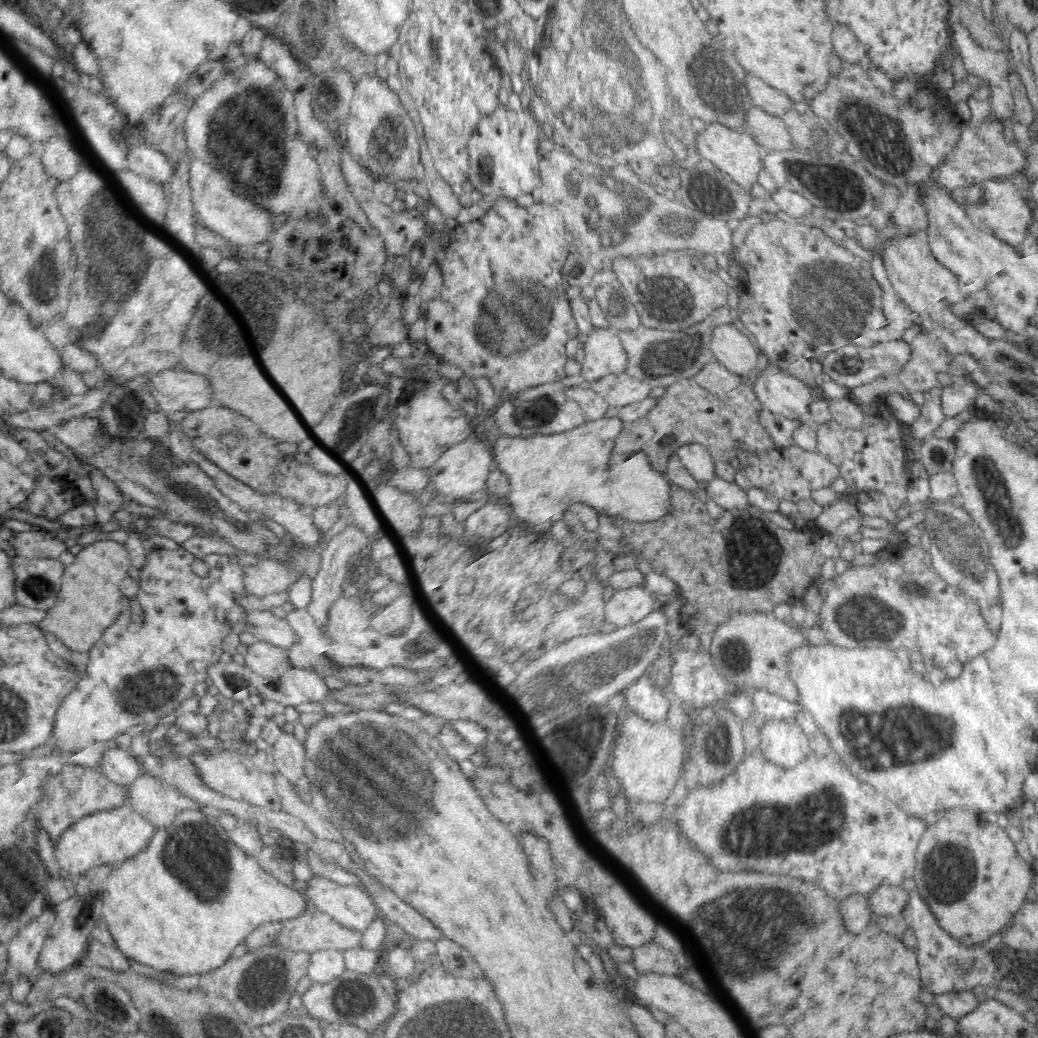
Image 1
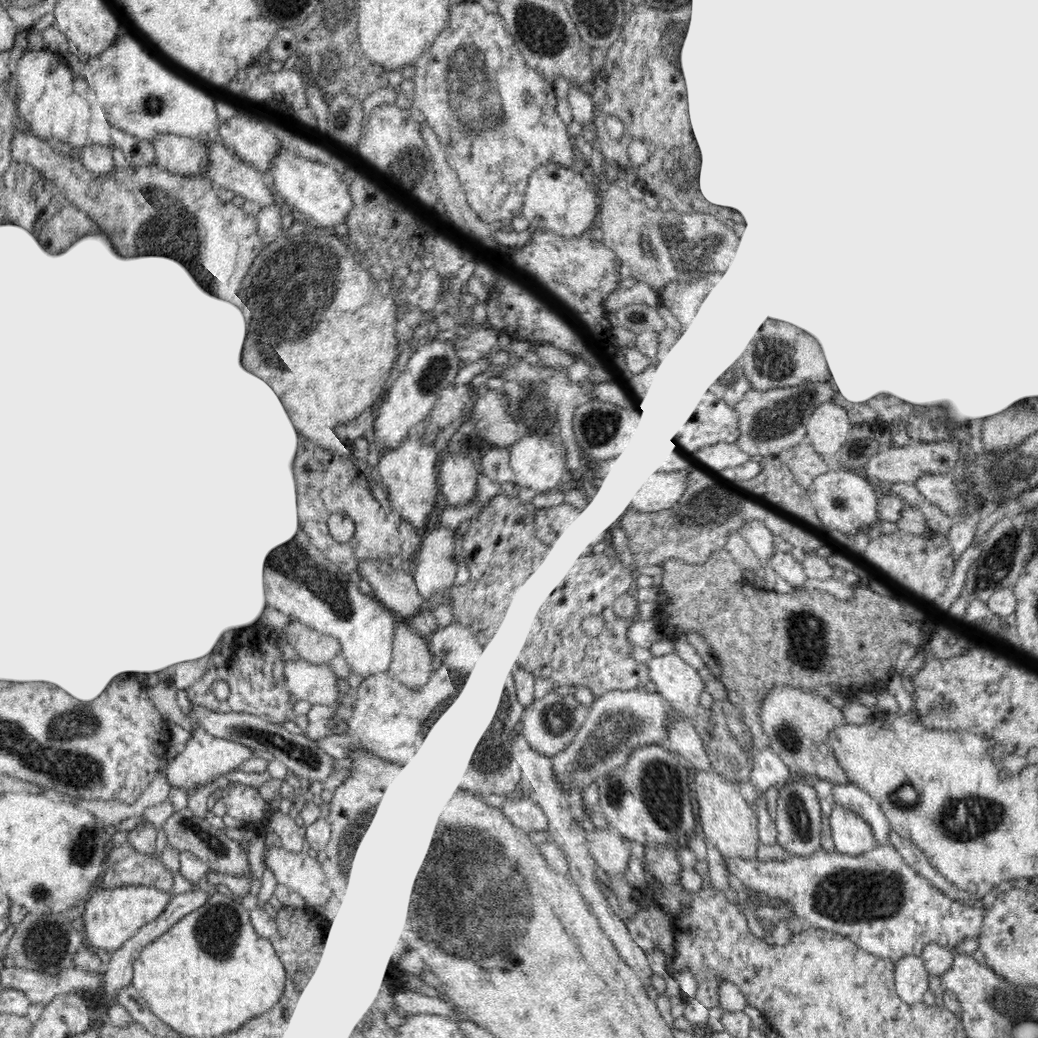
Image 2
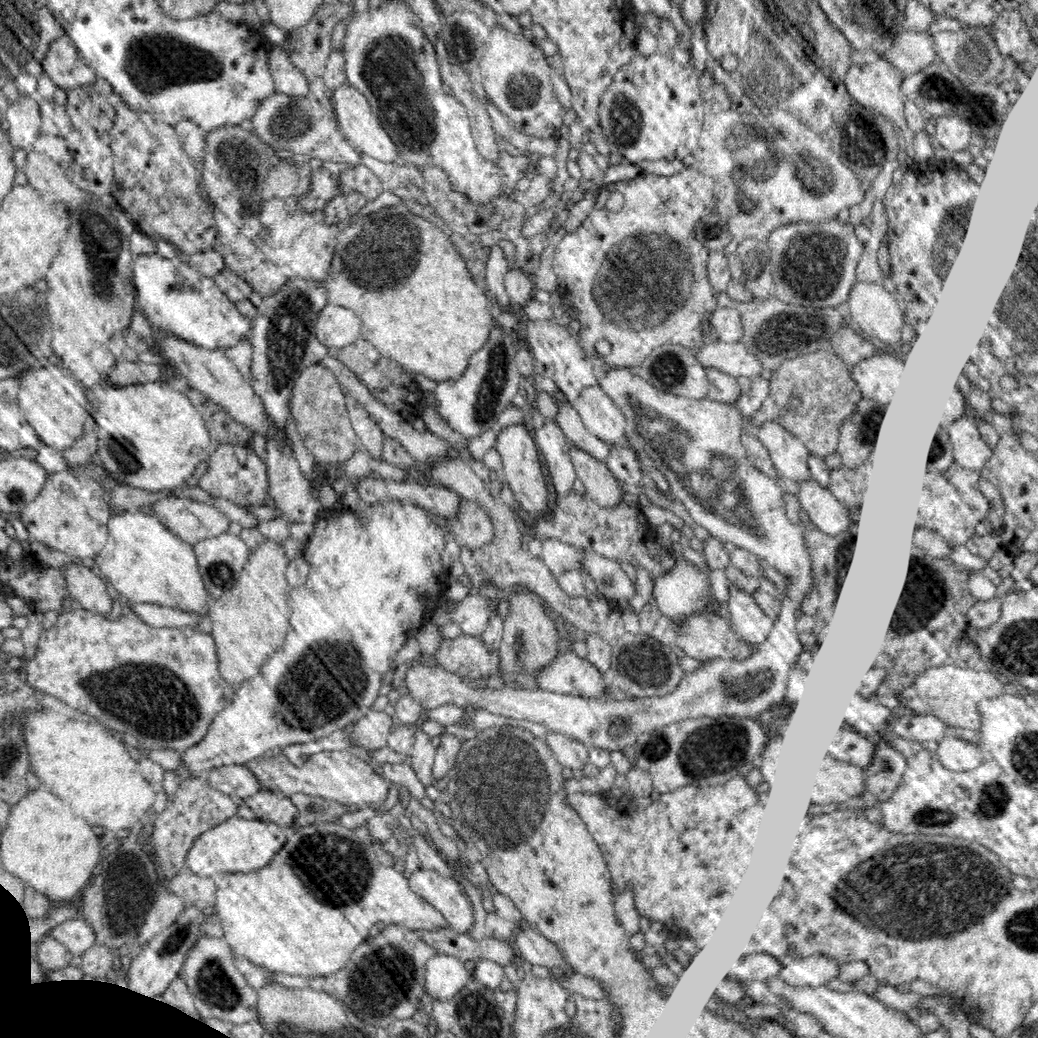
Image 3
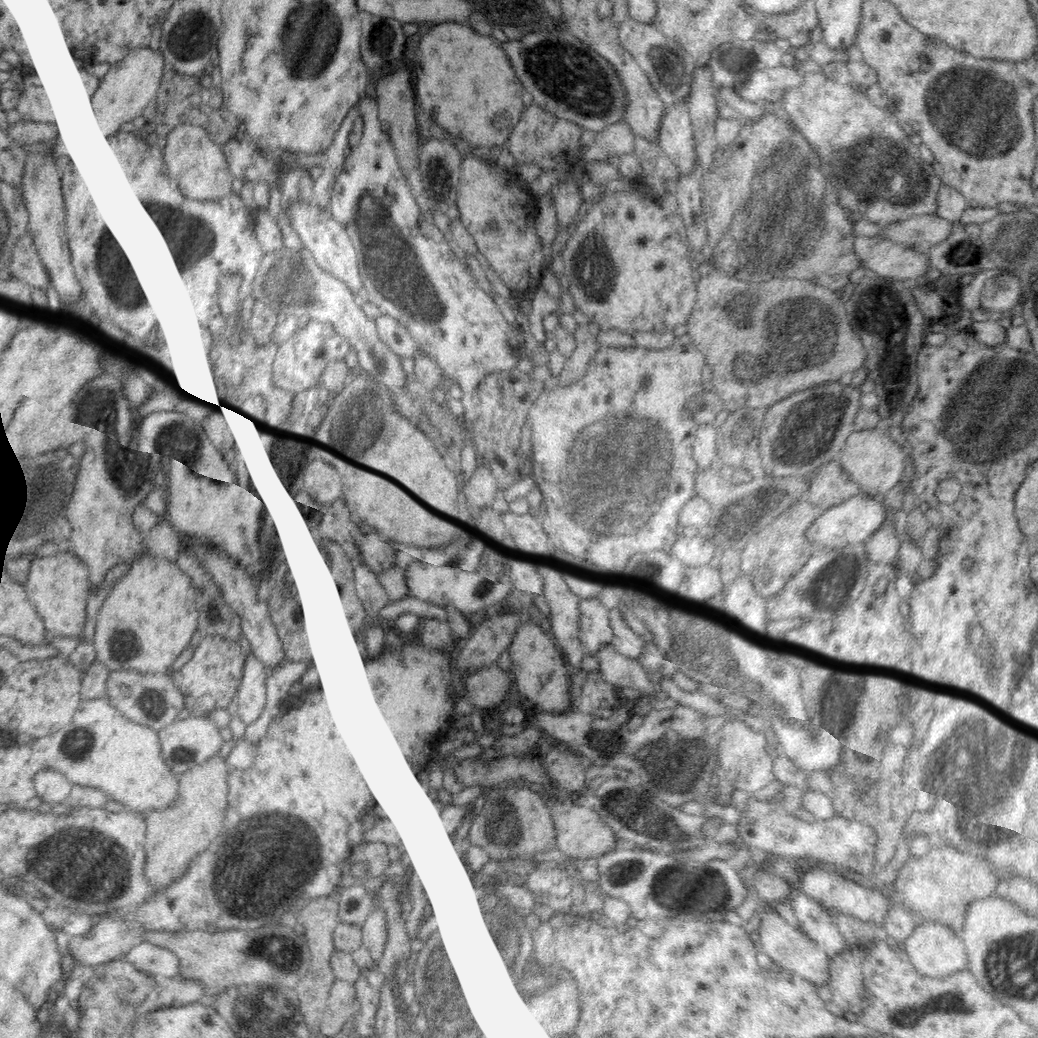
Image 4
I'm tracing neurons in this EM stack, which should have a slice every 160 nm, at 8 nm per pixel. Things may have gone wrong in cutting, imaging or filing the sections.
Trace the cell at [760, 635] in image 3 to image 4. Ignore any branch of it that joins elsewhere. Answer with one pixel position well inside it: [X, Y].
[742, 752]

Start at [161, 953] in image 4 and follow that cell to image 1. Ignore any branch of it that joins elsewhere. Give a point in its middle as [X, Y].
[120, 766]

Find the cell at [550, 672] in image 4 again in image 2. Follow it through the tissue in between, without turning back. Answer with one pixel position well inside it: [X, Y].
[411, 475]

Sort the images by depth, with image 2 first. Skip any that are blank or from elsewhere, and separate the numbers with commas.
2, 1, 3, 4

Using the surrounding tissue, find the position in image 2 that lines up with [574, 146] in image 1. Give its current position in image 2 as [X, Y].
[641, 184]

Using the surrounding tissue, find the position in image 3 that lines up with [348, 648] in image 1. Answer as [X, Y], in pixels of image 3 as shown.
[491, 639]

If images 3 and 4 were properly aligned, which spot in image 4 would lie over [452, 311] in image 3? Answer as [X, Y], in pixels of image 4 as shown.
[423, 484]

